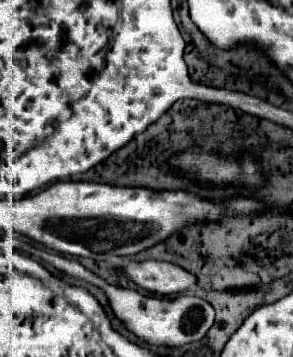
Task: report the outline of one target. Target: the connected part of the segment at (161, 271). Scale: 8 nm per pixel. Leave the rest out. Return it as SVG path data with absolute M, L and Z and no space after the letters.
M142 261L142 263L128 263L126 275L146 291L158 295L172 295L182 293L198 283L196 275L188 273L186 269L166 263L166 261Z

